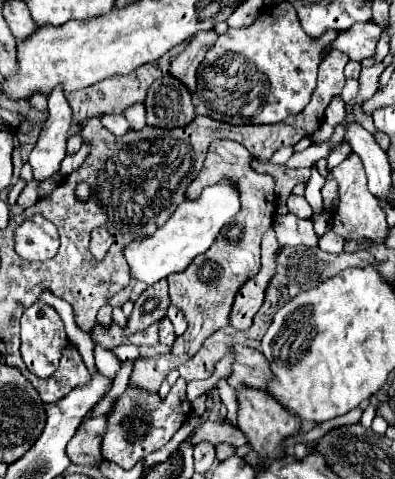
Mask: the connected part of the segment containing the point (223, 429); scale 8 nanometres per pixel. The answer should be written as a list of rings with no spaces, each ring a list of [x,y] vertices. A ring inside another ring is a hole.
[[[216,420],[216,422],[204,422],[196,432],[194,432],[194,436],[188,440],[192,446],[196,446],[196,444],[200,444],[200,442],[210,442],[210,444],[214,444],[214,446],[218,446],[218,444],[222,444],[222,442],[226,442],[226,444],[230,444],[230,446],[234,446],[234,448],[240,448],[240,446],[244,446],[246,444],[246,438],[244,438],[244,434],[240,432],[240,428],[234,428],[234,426],[230,426],[226,420]]]

